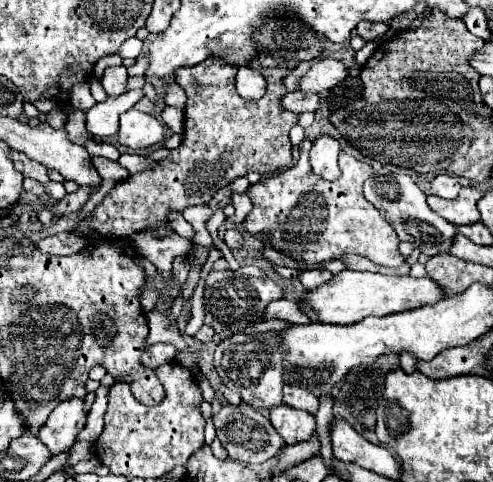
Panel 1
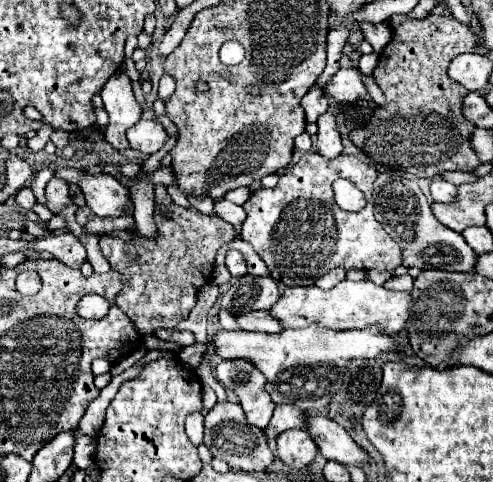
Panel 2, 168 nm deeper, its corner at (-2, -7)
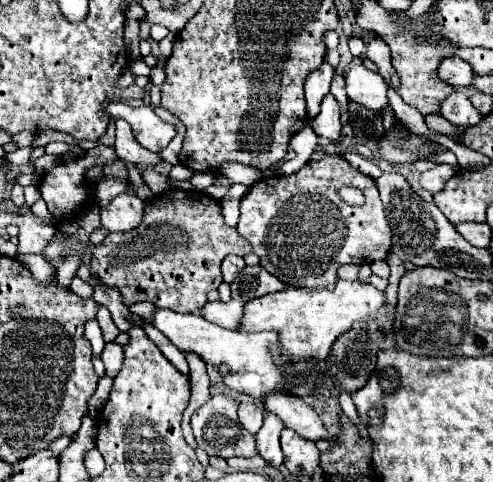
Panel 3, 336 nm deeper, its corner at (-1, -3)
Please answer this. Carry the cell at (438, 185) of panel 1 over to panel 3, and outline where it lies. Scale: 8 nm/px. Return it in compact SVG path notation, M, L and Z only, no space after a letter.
M441 164L441 166L421 174L421 186L425 190L429 190L431 194L437 194L437 192L441 192L445 188L447 180L451 180L453 174L455 174L455 168L447 166L447 164Z

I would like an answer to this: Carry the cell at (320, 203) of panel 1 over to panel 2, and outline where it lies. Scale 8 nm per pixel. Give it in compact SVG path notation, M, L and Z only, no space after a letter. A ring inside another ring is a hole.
M306 152L298 164L294 164L290 170L286 170L280 176L280 182L274 188L260 188L250 194L248 202L244 204L246 220L242 222L240 238L254 246L254 250L260 254L260 258L266 262L270 276L284 284L284 286L314 286L318 278L322 278L332 268L358 268L358 270L388 270L392 272L398 264L402 264L400 248L398 244L384 232L380 222L374 220L374 206L370 202L372 198L372 184L376 180L378 172L362 162L358 156L340 154L332 160L324 160L318 152ZM336 178L346 178L360 186L360 190L368 198L368 206L360 212L346 212L334 202L332 182Z

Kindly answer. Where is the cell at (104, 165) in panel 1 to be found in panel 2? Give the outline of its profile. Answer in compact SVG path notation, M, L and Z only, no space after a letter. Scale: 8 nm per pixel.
M164 166L164 168L160 168L160 170L156 170L154 174L152 174L152 182L154 184L164 184L164 186L170 186L170 184L174 184L174 172L172 172L172 166Z

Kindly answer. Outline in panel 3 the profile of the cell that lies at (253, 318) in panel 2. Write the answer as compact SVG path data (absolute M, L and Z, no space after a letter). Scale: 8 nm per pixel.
M229 300L229 302L207 302L203 306L203 318L219 324L223 328L231 328L231 330L239 330L241 320L243 320L243 312L245 312L245 304L237 302L237 300Z

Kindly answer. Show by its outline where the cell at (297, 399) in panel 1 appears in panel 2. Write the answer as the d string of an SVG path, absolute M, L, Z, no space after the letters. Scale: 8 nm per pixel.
M290 404L288 406L276 406L272 420L270 420L268 428L264 430L264 434L268 440L274 440L274 438L278 438L278 434L282 434L288 428L298 428L298 424L300 424L300 428L304 428L302 418L304 418L304 412L290 406Z

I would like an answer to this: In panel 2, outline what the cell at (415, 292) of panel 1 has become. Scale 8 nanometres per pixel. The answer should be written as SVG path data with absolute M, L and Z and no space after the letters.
M344 280L336 284L332 290L320 290L316 286L286 288L280 300L270 308L270 312L272 316L276 316L276 320L280 320L282 328L320 324L328 330L360 330L368 326L378 326L384 328L384 332L394 334L404 330L410 306L412 298L408 292L390 292L384 286L376 286L370 280Z

